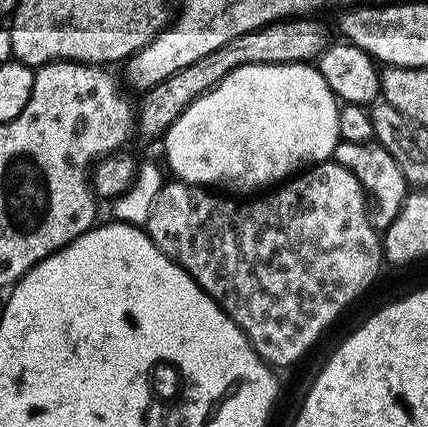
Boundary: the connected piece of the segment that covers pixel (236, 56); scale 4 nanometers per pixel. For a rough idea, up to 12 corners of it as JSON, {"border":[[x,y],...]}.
{"border":[[315,16],[280,18],[193,60],[142,95],[138,137],[242,66],[311,64],[329,44]]}

